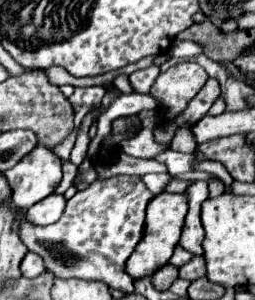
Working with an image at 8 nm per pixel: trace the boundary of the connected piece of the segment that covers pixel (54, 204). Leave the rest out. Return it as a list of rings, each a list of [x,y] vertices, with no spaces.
[[[53,193],[43,201],[31,205],[31,209],[25,209],[25,219],[33,225],[51,225],[61,217],[63,209],[65,209],[65,197]]]

